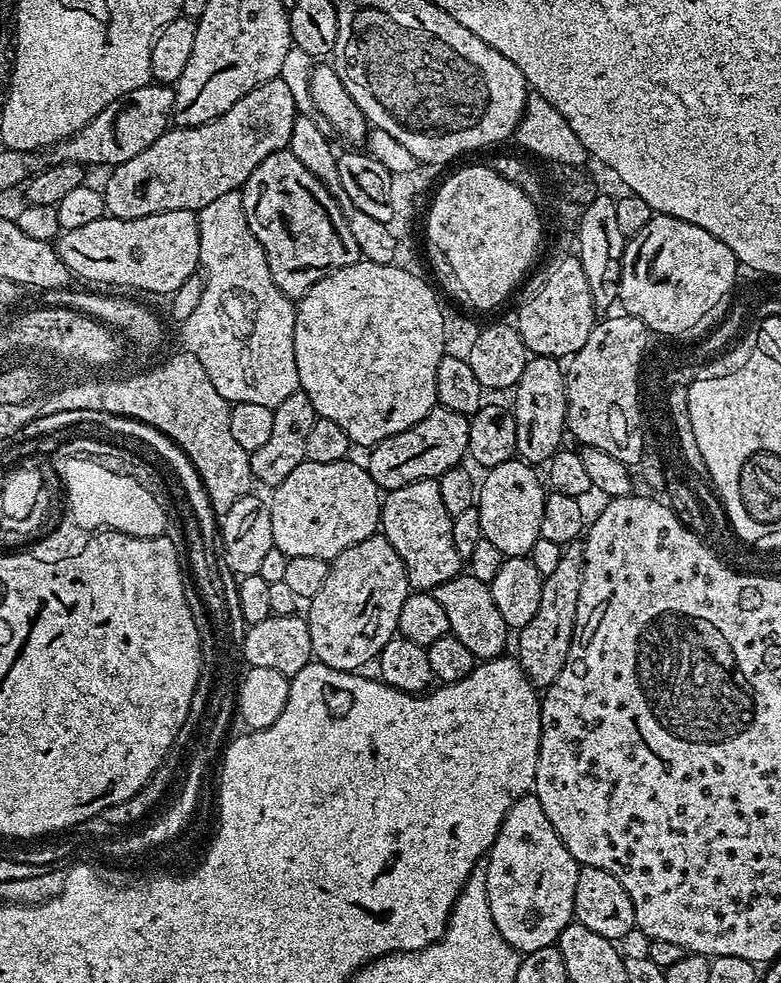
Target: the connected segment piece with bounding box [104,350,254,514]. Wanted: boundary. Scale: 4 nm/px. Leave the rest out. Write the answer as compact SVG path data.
M186 350L125 380L112 378L104 404L111 408L108 416L128 416L169 436L184 451L186 458L190 458L194 470L198 470L216 513L230 510L238 498L253 491L250 453L242 450L231 434L230 405L218 390L214 390L214 382L210 382L210 374L202 370L202 362Z

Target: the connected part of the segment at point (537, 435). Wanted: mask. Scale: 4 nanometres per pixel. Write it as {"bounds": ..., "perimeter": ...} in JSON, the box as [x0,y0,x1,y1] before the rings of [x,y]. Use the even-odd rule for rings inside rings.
{"bounds":[511,356,568,465],"perimeter":[[[532,356],[522,376],[518,378],[514,394],[516,404],[511,405],[516,419],[516,456],[533,465],[547,465],[548,459],[561,451],[560,444],[566,440],[568,419],[566,418],[566,386],[564,385],[565,369],[559,359],[551,356]]]}

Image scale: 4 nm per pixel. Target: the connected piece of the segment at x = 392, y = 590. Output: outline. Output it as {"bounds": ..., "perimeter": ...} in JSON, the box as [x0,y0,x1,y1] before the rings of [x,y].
{"bounds":[306,535,409,672],"perimeter":[[[384,535],[371,536],[342,550],[342,554],[330,561],[322,590],[318,590],[318,594],[314,594],[314,598],[307,605],[306,619],[310,626],[313,657],[319,663],[343,672],[363,669],[363,664],[371,665],[380,655],[382,646],[386,646],[386,642],[390,642],[390,638],[397,635],[398,614],[402,614],[402,602],[406,602],[409,591],[406,566],[402,558],[398,558],[398,550],[390,546]]]}

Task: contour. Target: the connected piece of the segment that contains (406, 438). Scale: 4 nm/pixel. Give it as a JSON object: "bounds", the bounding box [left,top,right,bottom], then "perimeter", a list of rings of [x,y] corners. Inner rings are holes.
{"bounds":[366,406,470,490],"perimeter":[[[439,406],[432,408],[422,422],[414,422],[410,430],[402,430],[402,434],[394,434],[382,442],[378,442],[367,453],[366,467],[370,478],[381,490],[391,490],[410,486],[410,482],[434,480],[446,470],[461,467],[468,456],[470,442],[469,417],[458,414],[449,408]]]}

